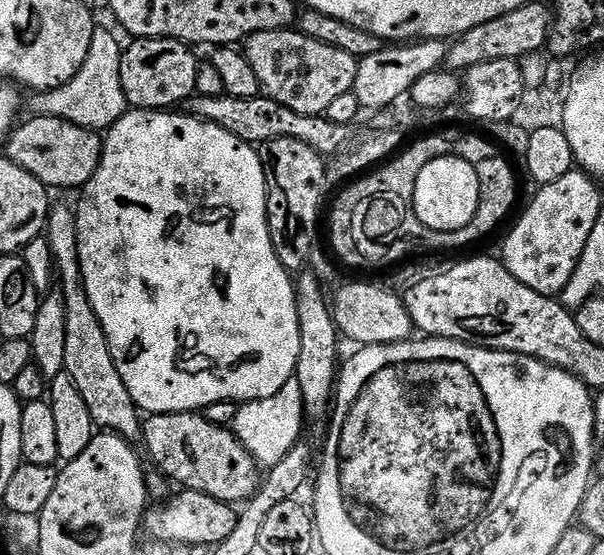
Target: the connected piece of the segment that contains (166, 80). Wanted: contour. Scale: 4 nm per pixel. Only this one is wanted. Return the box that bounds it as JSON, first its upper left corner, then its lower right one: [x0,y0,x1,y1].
[122,38,199,110]

